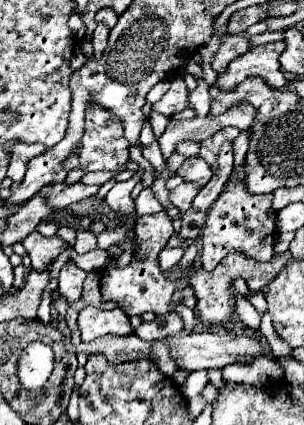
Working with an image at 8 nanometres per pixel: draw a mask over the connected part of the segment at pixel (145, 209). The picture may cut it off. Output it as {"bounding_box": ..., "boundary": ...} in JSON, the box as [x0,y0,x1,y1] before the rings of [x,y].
{"bounding_box":[134,186,162,216],"boundary":[[[152,186],[144,188],[134,202],[136,202],[136,216],[146,216],[146,214],[154,214],[154,212],[162,210],[160,202],[156,200],[156,196],[152,192]]]}

